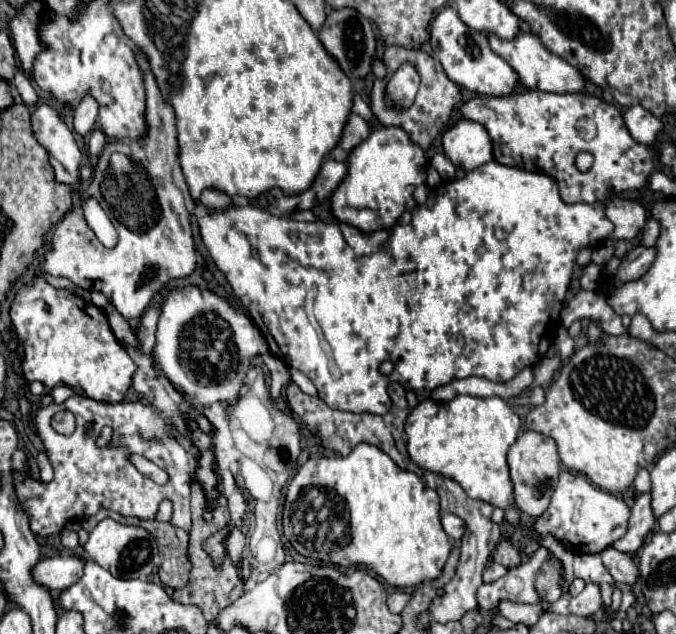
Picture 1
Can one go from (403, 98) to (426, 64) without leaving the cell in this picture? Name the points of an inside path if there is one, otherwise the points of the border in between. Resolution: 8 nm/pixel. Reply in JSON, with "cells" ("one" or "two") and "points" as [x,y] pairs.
{"cells":"two","points":[[385,91],[385,104],[387,105],[387,108],[399,108],[401,110],[411,108],[420,88],[421,77],[415,65],[409,63],[403,65]]}

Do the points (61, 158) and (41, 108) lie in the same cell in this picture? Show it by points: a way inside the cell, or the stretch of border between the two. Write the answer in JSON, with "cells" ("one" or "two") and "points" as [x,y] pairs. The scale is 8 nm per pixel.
{"cells":"one","points":[[45,136]]}

